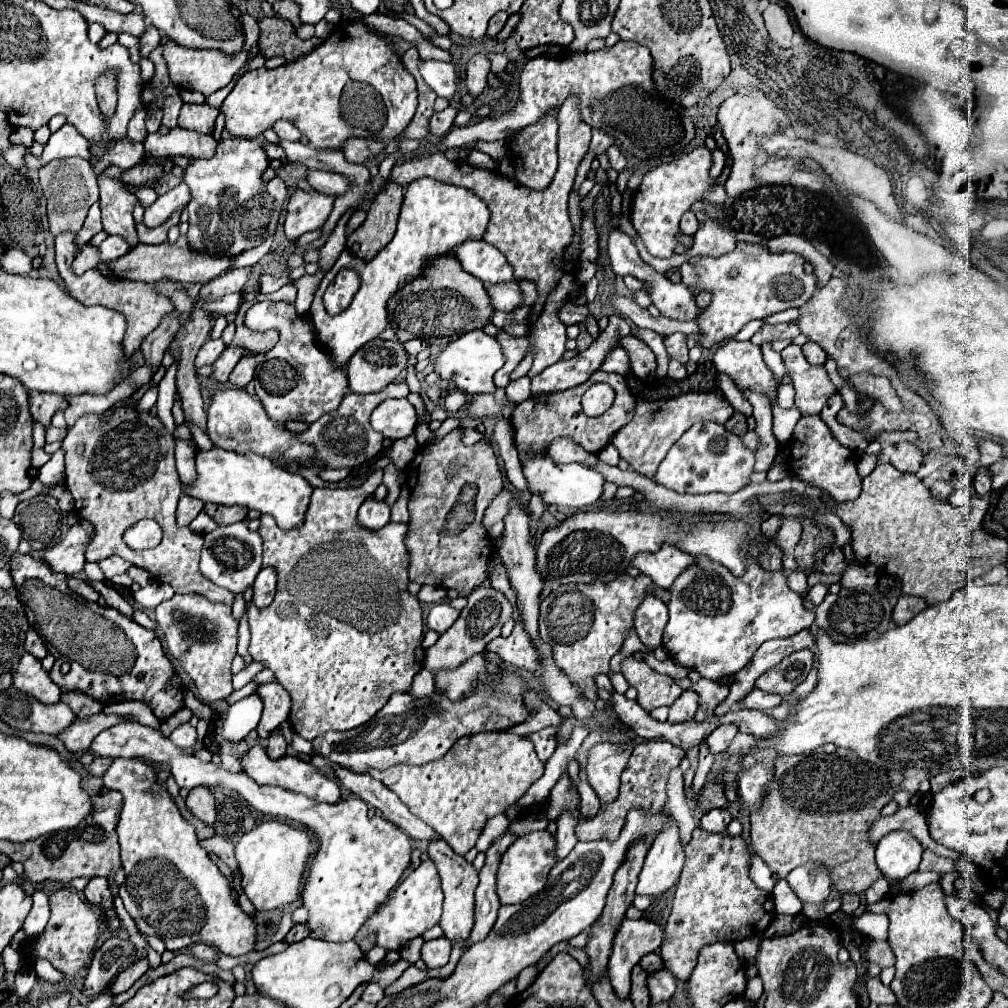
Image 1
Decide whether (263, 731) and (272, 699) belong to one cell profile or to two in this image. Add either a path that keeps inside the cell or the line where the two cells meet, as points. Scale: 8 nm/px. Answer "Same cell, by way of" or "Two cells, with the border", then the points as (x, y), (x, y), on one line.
Same cell, by way of (262, 731)

